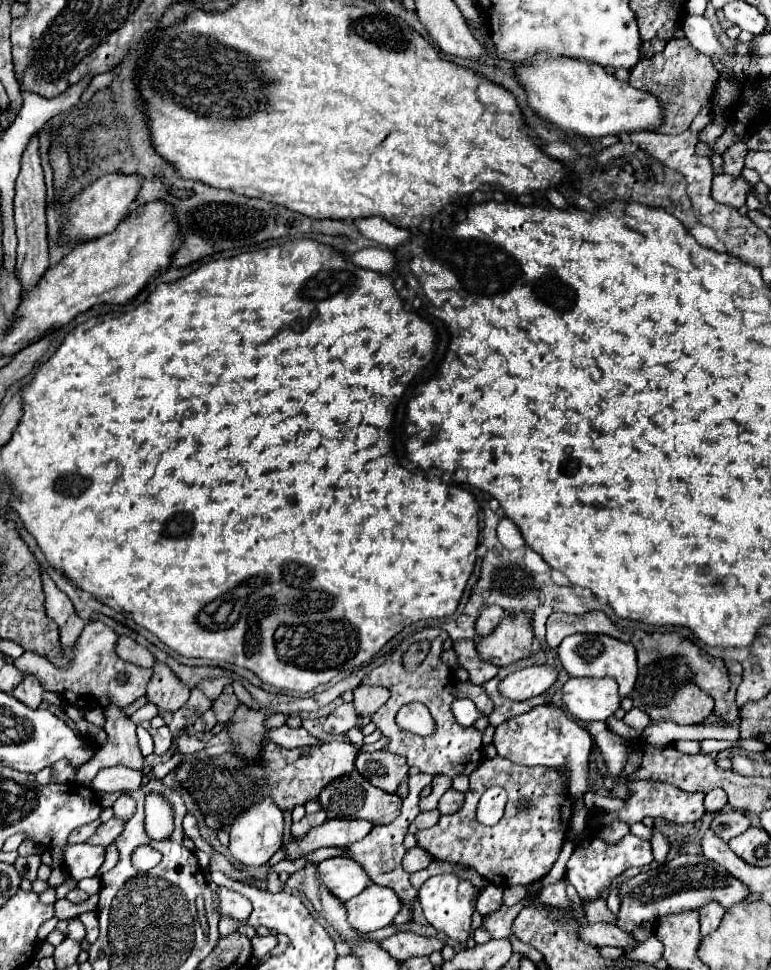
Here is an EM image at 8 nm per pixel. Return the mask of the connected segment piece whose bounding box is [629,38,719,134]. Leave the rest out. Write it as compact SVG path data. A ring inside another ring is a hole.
M683 38L683 40L669 40L663 52L641 60L633 68L629 84L659 98L665 118L663 118L661 126L655 128L657 132L681 134L689 128L689 124L699 114L699 110L711 102L717 80L719 80L719 74L713 68L709 56L695 50L691 46L691 42L687 38Z

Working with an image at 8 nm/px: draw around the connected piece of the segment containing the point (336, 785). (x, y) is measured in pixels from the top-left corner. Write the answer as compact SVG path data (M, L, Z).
M357 770L345 778L337 778L337 782L331 782L321 792L319 802L329 818L365 818L375 824L391 822L401 812L401 798L397 794L389 794L381 788L375 788L369 780L357 774Z

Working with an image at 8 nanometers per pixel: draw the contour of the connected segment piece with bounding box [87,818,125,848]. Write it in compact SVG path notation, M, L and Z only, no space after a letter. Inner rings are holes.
M111 818L109 822L101 824L101 826L95 830L95 834L87 840L87 844L95 844L95 846L103 846L103 848L107 848L107 846L113 844L115 838L121 834L123 826L125 826L125 824L123 824L121 820Z

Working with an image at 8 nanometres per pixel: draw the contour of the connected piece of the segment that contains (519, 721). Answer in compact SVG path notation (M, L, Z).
M535 706L527 714L515 716L495 730L493 740L497 754L515 764L523 766L547 766L547 768L567 768L571 778L573 794L587 792L587 766L593 740L585 728L581 728L575 720L567 718L567 714L557 706Z

